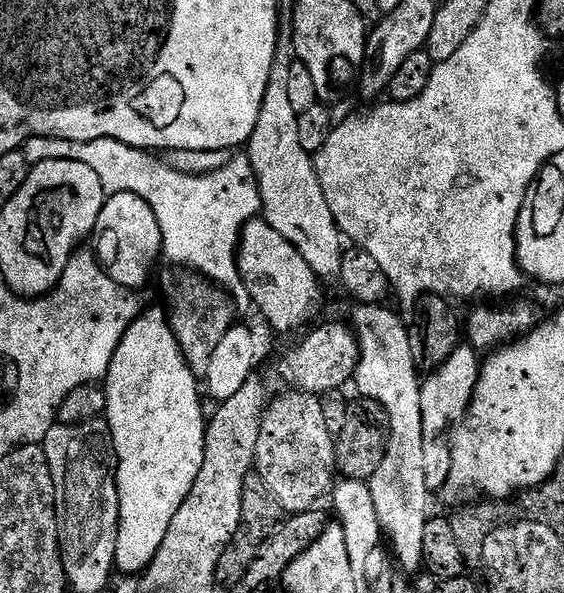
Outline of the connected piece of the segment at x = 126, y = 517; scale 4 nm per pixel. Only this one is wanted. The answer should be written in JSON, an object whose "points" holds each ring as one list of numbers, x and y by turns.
{"points":[[151,307,144,308,140,317,133,322,130,327,125,331,123,338,119,343,117,343,117,351,113,355,113,363,109,367,105,378,105,392,107,395,107,410,105,412,105,420,109,428,111,428,111,444,115,450,115,459,117,462,117,468,115,471,115,478,119,484,119,534,117,535,117,555,115,556,115,567,120,574,123,575,139,575,142,574,143,570,147,568,148,563,153,559,153,555,157,555,157,547,161,547,161,539,165,539,165,531,169,531,169,523,173,523,173,515,177,515,177,511,181,507,181,503,185,503,185,499,189,495,189,491,193,491,193,483,197,483,197,471,201,471,201,463,203,462,203,452,205,451,205,431,207,426,205,424,205,413,203,417,203,405,199,402,199,387,201,391,201,385,197,382,197,375,189,367,189,363,185,359,185,355,181,351,181,347,177,343,175,338,175,333,171,329,170,320,165,316,164,310,163,313,159,309,151,309]]}

